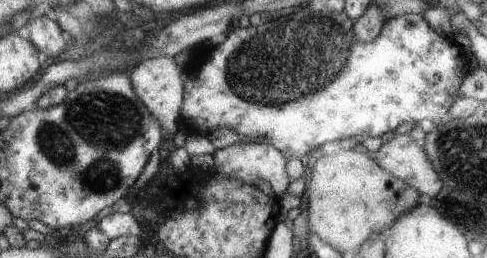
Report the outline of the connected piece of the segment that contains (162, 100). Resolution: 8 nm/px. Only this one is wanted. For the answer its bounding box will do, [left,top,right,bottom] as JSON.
[129,57,186,134]

